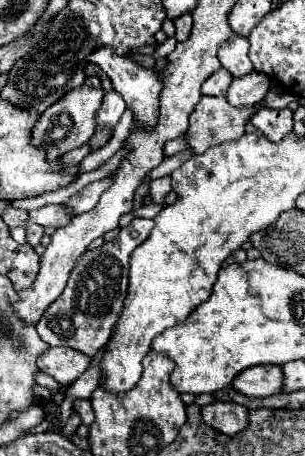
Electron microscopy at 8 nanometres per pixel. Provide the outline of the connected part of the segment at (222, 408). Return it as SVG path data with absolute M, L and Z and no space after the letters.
M213 402L201 408L203 422L227 436L235 436L247 426L247 414L249 410L245 406L233 402Z

